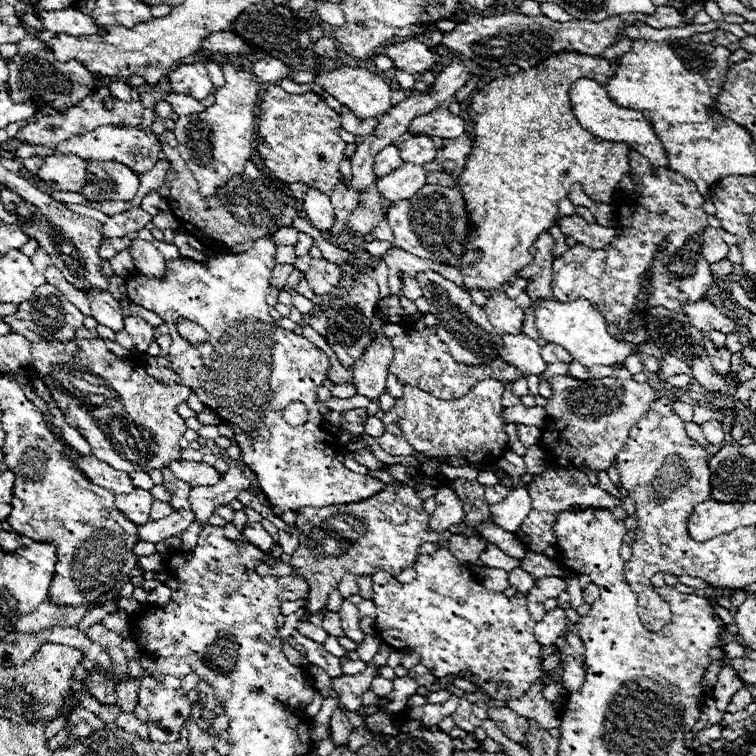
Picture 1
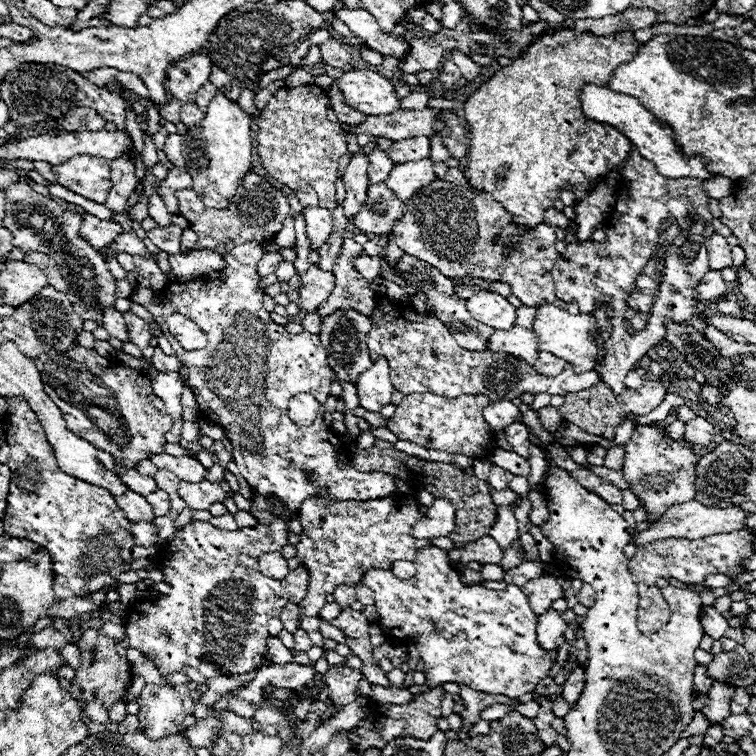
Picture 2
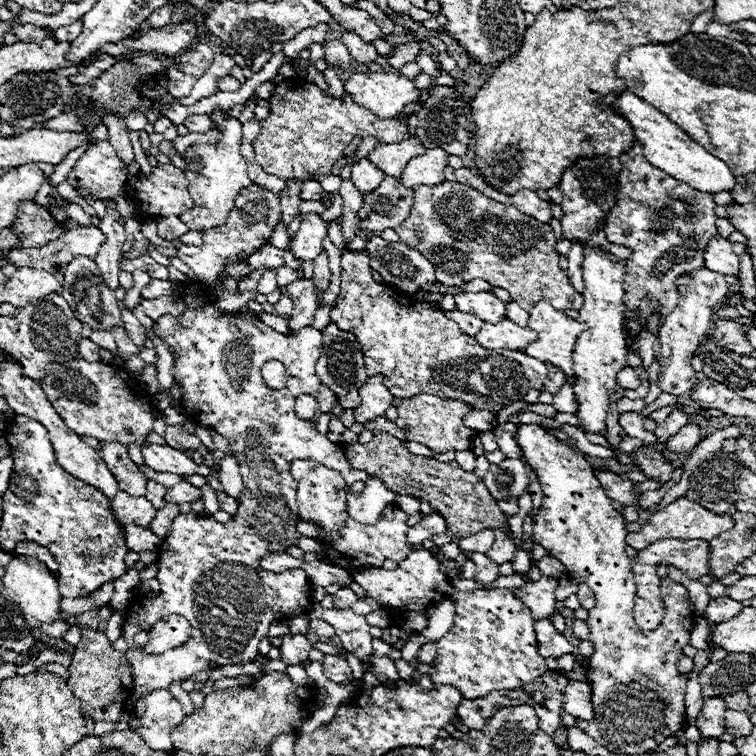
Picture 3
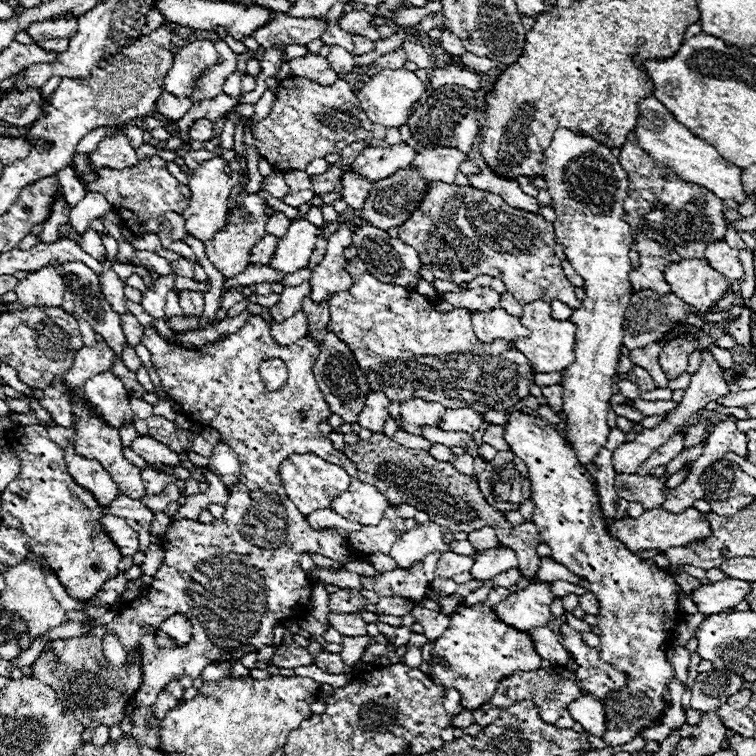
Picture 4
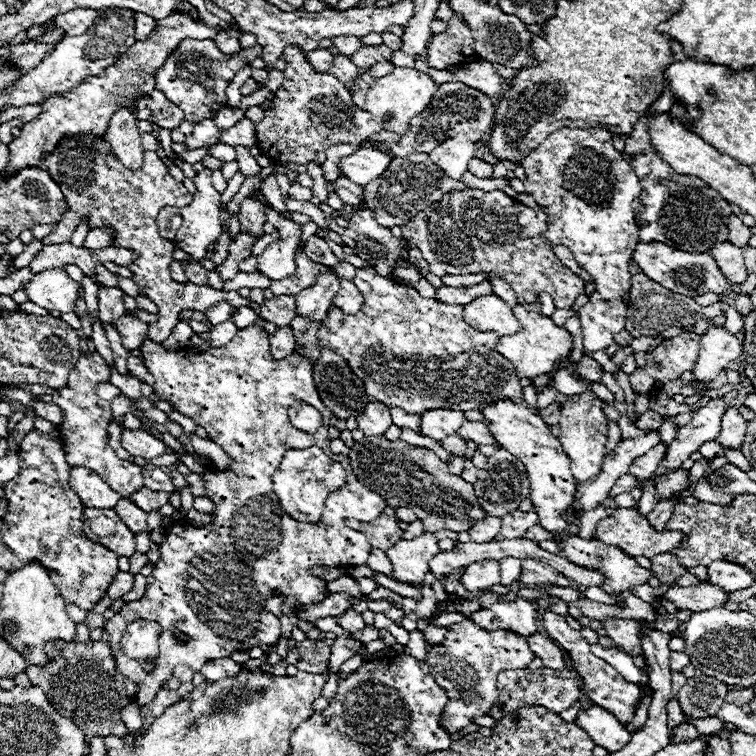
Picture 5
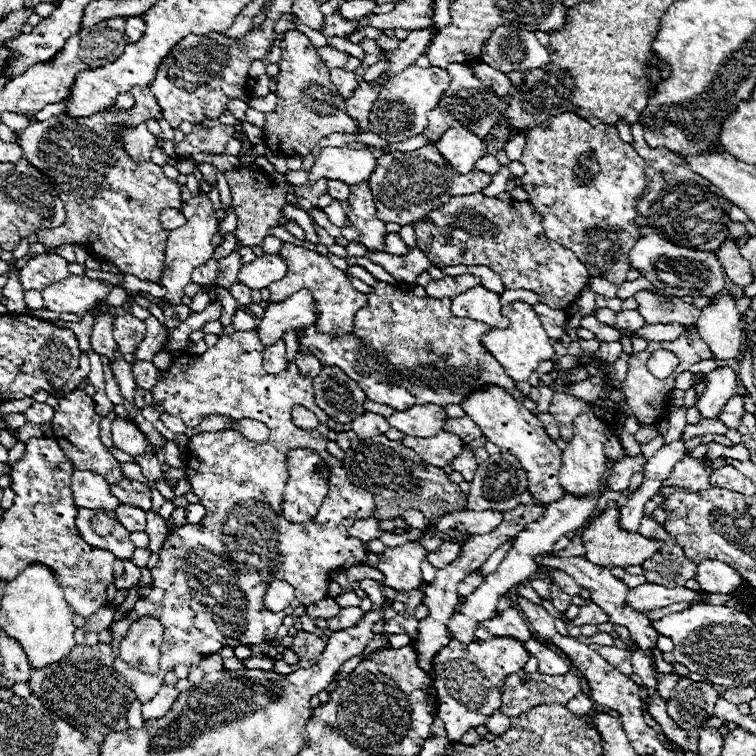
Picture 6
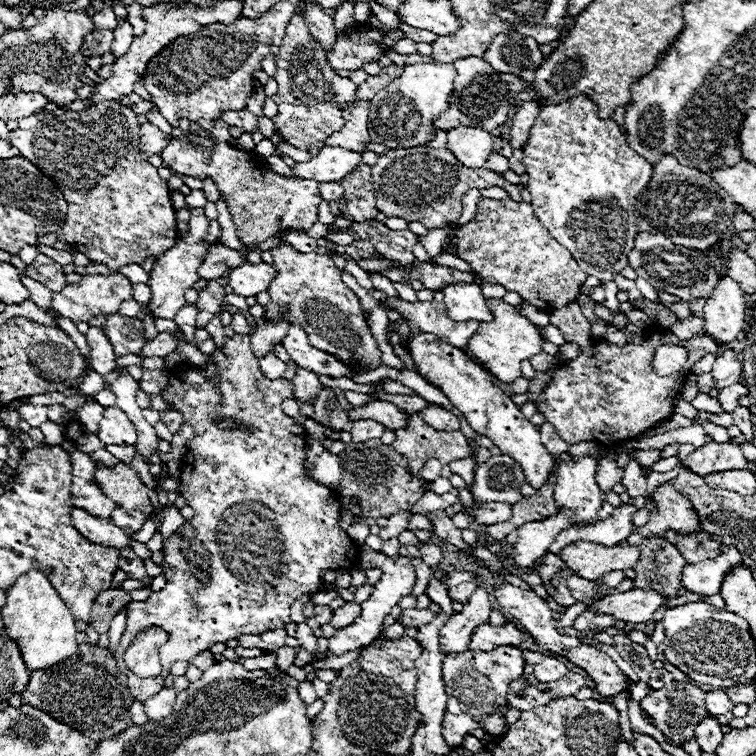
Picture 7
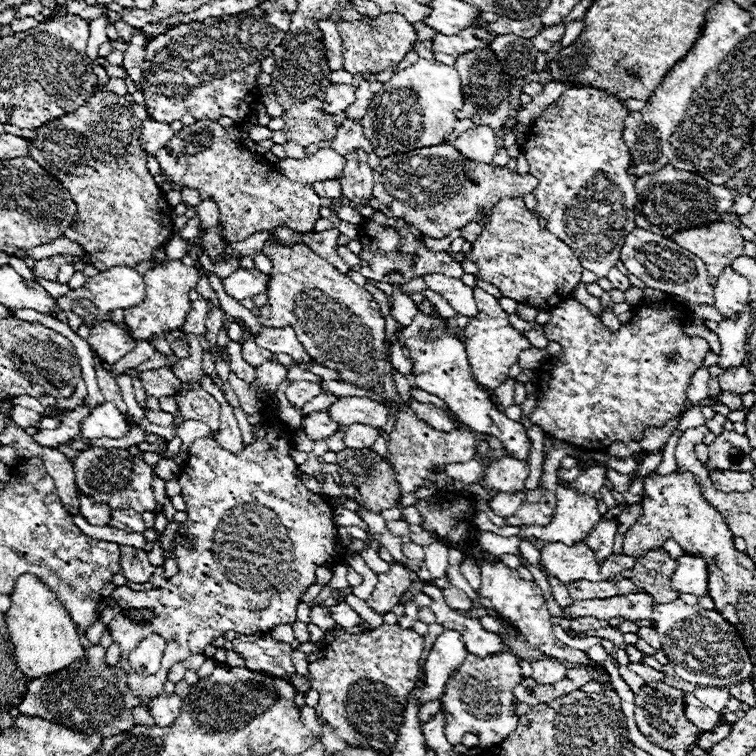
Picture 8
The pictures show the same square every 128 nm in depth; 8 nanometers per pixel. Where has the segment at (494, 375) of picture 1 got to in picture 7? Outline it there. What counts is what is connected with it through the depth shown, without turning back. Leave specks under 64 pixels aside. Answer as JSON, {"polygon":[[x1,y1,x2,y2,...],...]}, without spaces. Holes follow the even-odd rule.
{"polygon":[[434,292,432,302,406,302,400,298,388,298,388,306,394,306,402,316,408,318,412,326,412,336,416,332,432,332,440,336,440,340,462,348,468,352,468,340,478,332,478,320,456,322,446,314,446,306,440,292],[292,324,292,328,282,338,280,344,286,348,286,352,290,354,290,358,298,364,298,368,304,368,308,372,326,374,326,376,334,376,334,378,350,376,352,372,358,372,356,368,340,364,334,356,328,356,328,354,312,348,308,344,306,332,298,324]]}

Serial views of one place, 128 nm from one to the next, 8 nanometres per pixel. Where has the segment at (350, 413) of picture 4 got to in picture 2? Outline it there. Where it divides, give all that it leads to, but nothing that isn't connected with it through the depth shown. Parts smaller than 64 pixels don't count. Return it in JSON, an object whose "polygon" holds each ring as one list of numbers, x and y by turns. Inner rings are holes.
{"polygon":[[336,310,324,318,322,328,320,328,320,340,328,354,328,366,332,368,332,372,336,374,338,380,356,382,360,372,368,370,368,366,372,366,372,360,368,356,368,348,364,342,368,332,370,332,368,316,354,312,354,310]]}

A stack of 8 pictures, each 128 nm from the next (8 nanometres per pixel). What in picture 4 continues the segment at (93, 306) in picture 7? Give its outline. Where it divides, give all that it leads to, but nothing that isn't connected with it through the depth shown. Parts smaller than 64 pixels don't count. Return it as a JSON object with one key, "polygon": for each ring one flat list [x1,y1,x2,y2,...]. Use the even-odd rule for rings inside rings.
{"polygon":[[40,268,22,278,14,292,24,306,62,306,64,280,54,268]]}

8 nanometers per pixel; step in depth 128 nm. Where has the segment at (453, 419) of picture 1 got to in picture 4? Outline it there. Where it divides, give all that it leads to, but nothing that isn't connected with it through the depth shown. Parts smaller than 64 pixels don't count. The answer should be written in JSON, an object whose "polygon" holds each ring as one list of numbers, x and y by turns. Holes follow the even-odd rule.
{"polygon":[[408,400,400,406,404,430,422,436,420,426,436,426,436,420,446,412,442,404,426,404,426,400]]}

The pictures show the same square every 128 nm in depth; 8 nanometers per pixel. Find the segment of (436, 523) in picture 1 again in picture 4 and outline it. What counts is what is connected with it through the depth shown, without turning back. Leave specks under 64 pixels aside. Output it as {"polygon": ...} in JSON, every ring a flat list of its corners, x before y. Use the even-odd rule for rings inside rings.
{"polygon":[[428,522,424,526,416,526,408,530,394,546,390,556,396,560,400,568,410,568,422,562,432,552,448,552,449,546,442,540,440,526]]}

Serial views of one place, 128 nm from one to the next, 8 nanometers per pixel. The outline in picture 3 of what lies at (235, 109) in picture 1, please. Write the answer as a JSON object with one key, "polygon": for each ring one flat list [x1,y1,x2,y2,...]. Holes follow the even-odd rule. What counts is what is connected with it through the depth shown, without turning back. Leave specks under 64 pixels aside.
{"polygon":[[220,110,212,112,210,116,212,122,218,124,218,128,222,130,222,140,218,144,194,144,184,154,184,162,186,162,184,174,188,178,188,192,194,198,195,207,180,215,180,218,186,222,190,230,210,230,214,226,222,226,228,218,228,212,234,206,234,198,238,190,253,184,248,178,244,156,240,154,242,124,238,120,226,118,224,112]]}

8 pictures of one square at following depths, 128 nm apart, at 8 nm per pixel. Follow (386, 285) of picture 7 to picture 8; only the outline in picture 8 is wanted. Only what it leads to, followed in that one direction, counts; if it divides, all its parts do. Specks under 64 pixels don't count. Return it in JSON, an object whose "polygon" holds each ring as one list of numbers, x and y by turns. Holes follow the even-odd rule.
{"polygon":[[394,286,394,318,396,318,396,322,400,324,400,326,404,326,404,324,410,324,410,320,412,320,412,314,416,314,416,304,408,298,408,296,404,296,404,294,400,294,398,292,398,288],[394,340,392,348,390,348,390,358,392,358,392,366,394,366,394,370,398,370,400,374,406,376,406,374,412,372,412,364,410,364,410,360,404,356,402,346,400,346,398,340]]}

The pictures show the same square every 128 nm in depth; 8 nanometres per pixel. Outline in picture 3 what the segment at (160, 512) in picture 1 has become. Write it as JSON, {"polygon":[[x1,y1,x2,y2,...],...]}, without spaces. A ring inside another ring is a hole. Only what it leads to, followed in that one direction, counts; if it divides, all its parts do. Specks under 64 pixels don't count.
{"polygon":[[148,480,148,492,146,492,146,500,152,500,152,504,156,504,156,508,162,506,162,498,166,494,166,488,154,480]]}

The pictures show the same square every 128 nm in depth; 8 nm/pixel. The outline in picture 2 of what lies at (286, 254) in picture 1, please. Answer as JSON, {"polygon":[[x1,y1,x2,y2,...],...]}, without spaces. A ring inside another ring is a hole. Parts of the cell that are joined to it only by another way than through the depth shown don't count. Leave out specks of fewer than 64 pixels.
{"polygon":[[272,252,272,254,264,254,260,264,258,264,258,274,260,274,260,280,264,280,268,274,274,274,278,264,284,262,282,256,278,252]]}

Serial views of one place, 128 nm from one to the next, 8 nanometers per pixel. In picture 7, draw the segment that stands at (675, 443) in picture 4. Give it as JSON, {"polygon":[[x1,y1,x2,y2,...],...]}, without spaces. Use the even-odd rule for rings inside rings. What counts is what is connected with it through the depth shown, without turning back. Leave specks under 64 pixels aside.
{"polygon":[[600,456,600,458,598,458,598,468,596,468,594,478,596,478,596,484,598,484,598,488,600,488,602,492,612,490,612,486,614,486,616,482,620,482,622,474,624,474,624,470,618,468,614,460,610,460,610,458,606,458,606,456]]}

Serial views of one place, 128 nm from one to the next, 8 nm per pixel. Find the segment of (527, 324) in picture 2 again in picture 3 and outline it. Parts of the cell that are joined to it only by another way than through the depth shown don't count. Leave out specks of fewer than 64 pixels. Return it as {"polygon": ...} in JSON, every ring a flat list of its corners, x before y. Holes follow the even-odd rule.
{"polygon":[[506,302,506,316,510,320,516,320,518,324,524,324,524,326,528,322,528,312,520,304,516,304,516,302]]}

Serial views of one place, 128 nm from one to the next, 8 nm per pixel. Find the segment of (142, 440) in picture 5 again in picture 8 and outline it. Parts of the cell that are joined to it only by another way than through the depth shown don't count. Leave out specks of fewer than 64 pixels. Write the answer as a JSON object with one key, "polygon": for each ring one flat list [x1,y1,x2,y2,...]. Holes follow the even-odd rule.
{"polygon":[[100,404,96,406,90,416,86,416,80,424,80,436,82,438,122,438,130,432,130,426,126,418,120,414,120,410,114,404]]}

